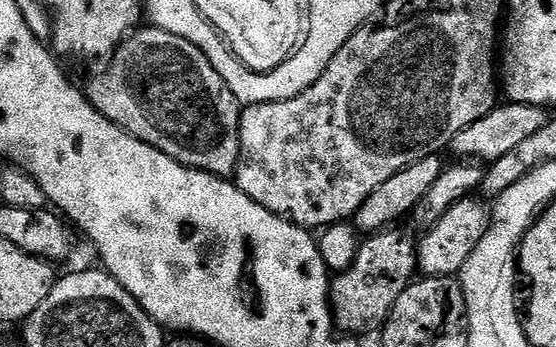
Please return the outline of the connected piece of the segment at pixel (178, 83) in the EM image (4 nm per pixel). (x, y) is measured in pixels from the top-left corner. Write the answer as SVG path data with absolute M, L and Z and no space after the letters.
M151 25L141 26L116 48L105 75L96 75L86 86L88 99L109 121L154 149L174 157L187 167L211 175L232 177L240 156L240 113L242 104L222 81L210 61L190 41Z

